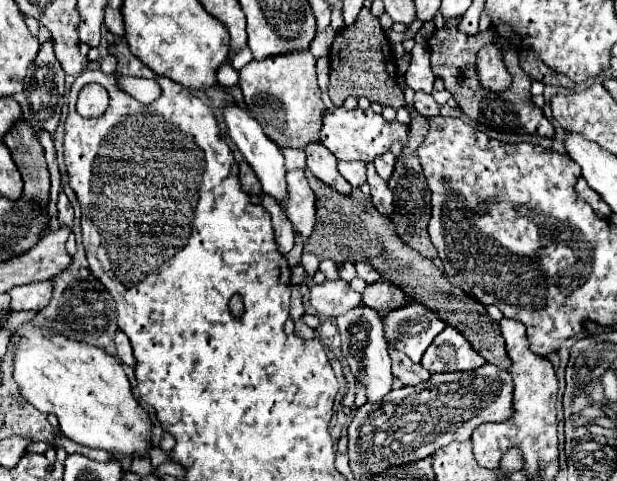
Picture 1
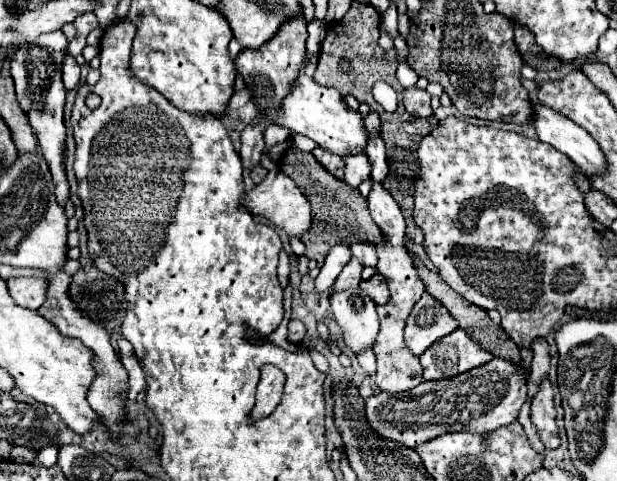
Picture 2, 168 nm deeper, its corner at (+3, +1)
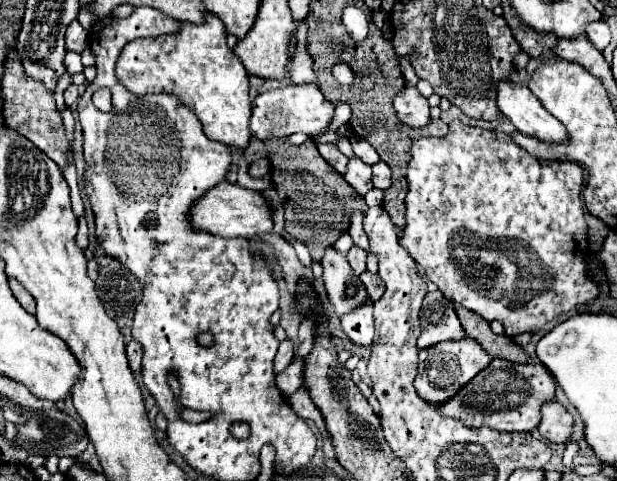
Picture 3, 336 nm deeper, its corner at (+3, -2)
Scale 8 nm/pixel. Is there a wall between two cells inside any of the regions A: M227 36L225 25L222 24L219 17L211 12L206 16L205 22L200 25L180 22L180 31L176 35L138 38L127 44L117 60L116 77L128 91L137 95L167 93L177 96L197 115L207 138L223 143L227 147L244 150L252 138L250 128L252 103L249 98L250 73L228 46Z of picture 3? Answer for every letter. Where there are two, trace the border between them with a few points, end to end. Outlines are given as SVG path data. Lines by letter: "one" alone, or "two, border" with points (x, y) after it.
A: one

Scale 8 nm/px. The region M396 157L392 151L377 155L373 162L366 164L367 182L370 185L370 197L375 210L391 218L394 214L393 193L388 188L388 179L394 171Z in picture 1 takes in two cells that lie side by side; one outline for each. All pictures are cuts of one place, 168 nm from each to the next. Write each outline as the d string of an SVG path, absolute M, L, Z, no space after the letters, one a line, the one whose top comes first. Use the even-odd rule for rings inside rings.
M389 150L382 155L377 155L373 159L376 173L378 173L384 181L388 182L388 179L390 179L392 172L394 171L395 161L395 155L393 155L392 151Z
M374 162L366 164L367 182L370 185L370 197L375 210L381 215L391 218L394 214L393 193L388 188L388 182L384 181L378 173L376 173Z

